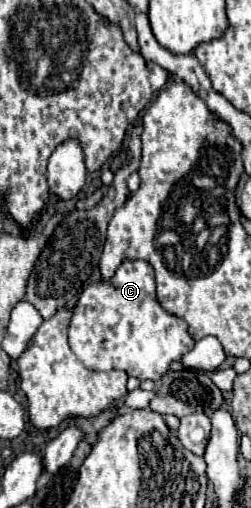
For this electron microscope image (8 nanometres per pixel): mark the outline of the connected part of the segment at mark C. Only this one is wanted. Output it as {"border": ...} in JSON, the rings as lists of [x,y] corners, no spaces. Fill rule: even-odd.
{"border":[[[124,262],[110,282],[98,282],[78,298],[70,322],[70,348],[92,370],[124,370],[138,380],[160,380],[174,360],[194,346],[186,322],[166,314],[154,298],[154,270],[148,262]]]}

